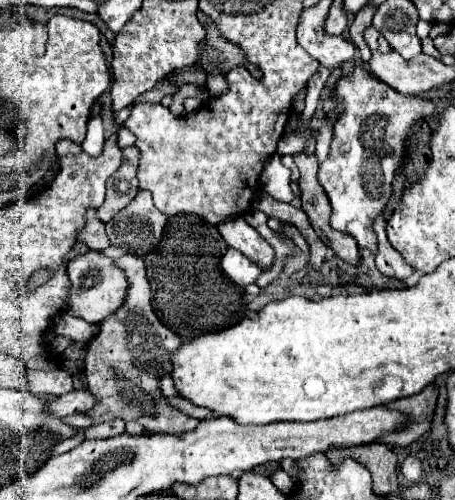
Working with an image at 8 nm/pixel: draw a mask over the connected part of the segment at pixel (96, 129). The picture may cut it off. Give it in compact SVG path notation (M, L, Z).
M95 116L89 120L89 126L87 126L87 136L81 144L81 148L85 152L91 152L93 156L99 156L101 148L103 148L103 142L105 142L105 136L103 136L103 124L101 124L101 116Z

